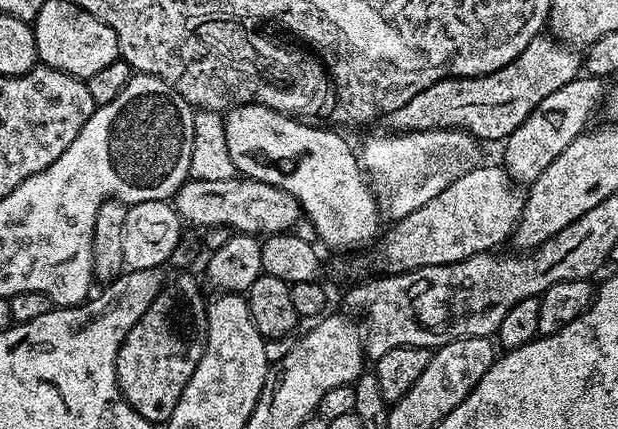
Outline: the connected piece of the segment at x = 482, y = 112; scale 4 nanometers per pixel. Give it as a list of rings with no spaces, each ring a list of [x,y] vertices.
[[[540,34],[535,36],[533,42],[529,42],[529,46],[525,46],[525,50],[521,50],[521,54],[517,54],[517,58],[513,58],[513,62],[501,66],[495,72],[490,72],[484,76],[446,76],[444,80],[433,82],[433,86],[425,86],[425,90],[413,94],[413,98],[409,98],[409,102],[405,102],[405,106],[397,106],[397,110],[386,113],[385,120],[387,120],[387,128],[392,132],[424,132],[425,130],[437,130],[438,128],[453,128],[470,132],[480,142],[486,142],[486,140],[506,141],[507,136],[513,134],[513,130],[517,130],[517,126],[521,126],[521,122],[525,122],[525,118],[529,118],[529,114],[533,114],[538,100],[549,98],[549,94],[553,94],[553,90],[565,86],[572,80],[573,72],[567,69],[567,52],[569,52],[568,45],[562,42],[556,42],[550,35]]]

